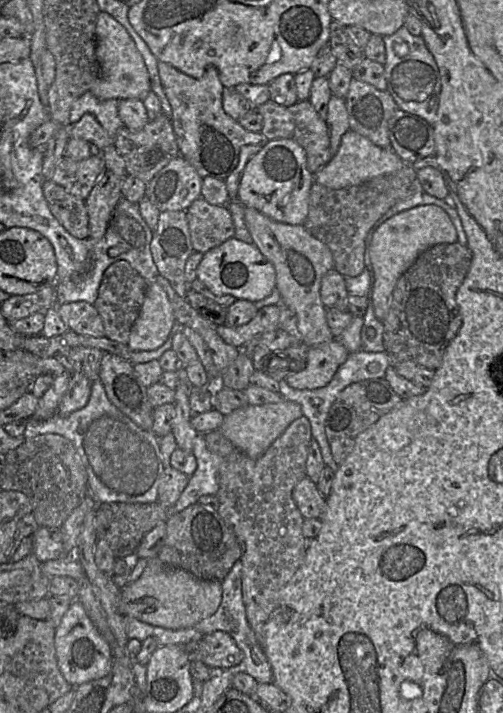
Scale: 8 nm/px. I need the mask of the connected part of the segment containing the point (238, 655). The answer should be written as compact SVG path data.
M217 630L203 635L202 661L213 671L235 666L242 659L242 651L228 633Z

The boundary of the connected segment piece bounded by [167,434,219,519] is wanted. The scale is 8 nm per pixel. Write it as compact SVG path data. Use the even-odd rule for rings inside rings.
M203 434L194 440L191 453L197 461L195 472L189 476L189 481L175 504L167 508L167 519L185 508L198 503L205 495L215 495L219 490L218 458L208 449Z

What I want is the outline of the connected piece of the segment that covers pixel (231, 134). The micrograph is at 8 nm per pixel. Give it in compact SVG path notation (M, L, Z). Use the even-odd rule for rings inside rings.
M158 62L161 84L171 106L171 121L182 156L202 177L224 180L235 169L243 146L266 144L261 132L244 129L237 120L225 113L222 106L225 87L218 70L208 67L200 79L192 78L165 62Z

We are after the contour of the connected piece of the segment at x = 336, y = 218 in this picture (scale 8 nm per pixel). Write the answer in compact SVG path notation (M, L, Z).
M409 163L394 173L341 189L313 183L305 229L331 250L334 269L344 277L354 277L365 269L366 236L371 227L394 205L415 194L424 193L417 170Z

